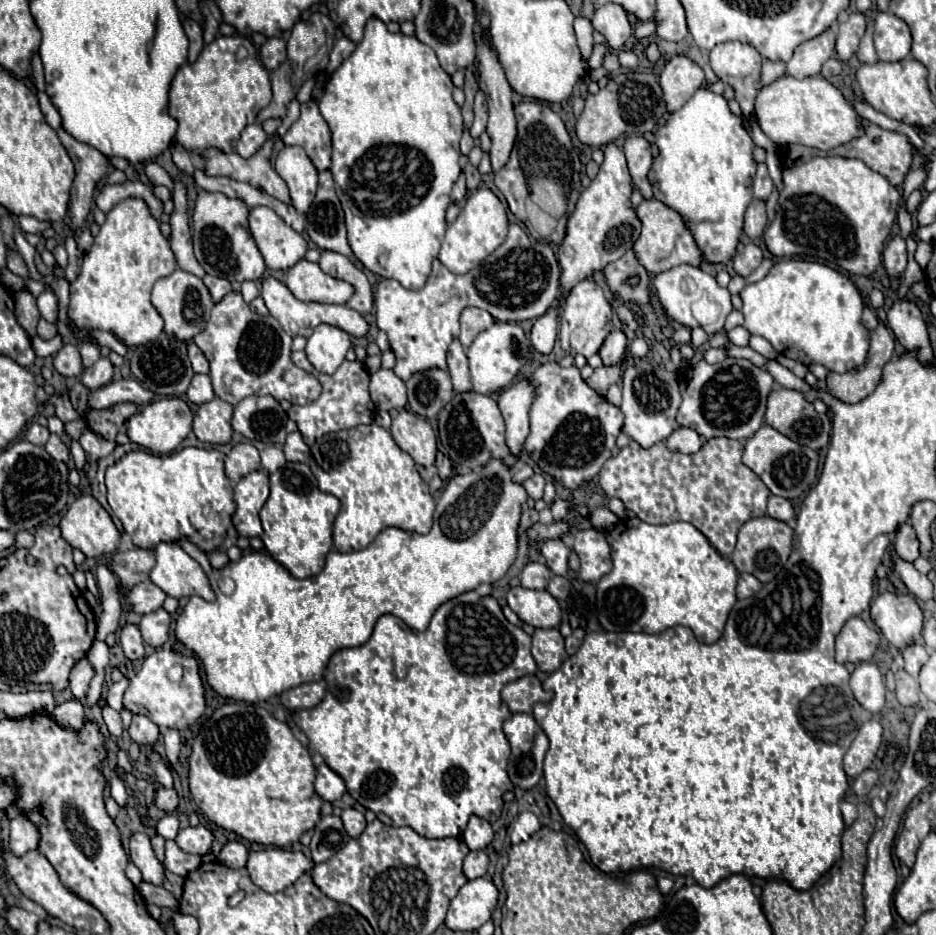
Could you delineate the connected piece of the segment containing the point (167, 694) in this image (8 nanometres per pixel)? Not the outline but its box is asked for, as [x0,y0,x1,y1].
[123,650,205,730]

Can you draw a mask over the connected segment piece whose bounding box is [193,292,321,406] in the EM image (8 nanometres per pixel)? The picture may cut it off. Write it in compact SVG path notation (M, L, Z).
M229 292L221 302L217 302L207 326L193 340L211 364L209 376L215 396L231 406L239 404L247 396L263 394L303 406L313 402L321 392L319 382L291 362L291 336L273 316L259 316L253 312L243 302L241 294Z

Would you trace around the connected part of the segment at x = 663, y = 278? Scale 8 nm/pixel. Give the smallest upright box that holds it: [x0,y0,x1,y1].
[653,264,733,336]

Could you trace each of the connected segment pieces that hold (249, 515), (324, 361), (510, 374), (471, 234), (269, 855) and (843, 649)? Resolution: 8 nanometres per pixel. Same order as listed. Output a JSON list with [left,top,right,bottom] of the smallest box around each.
[[233,470,269,538],[305,324,351,374],[467,322,535,396],[439,186,509,274],[247,846,315,894],[835,618,879,664]]

